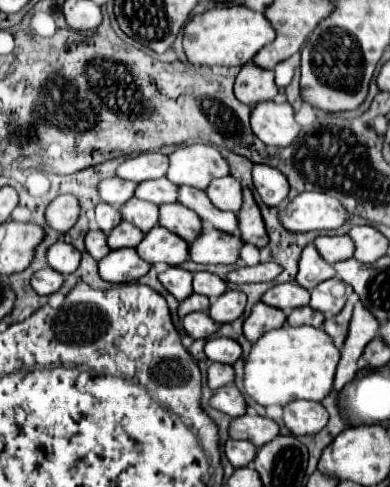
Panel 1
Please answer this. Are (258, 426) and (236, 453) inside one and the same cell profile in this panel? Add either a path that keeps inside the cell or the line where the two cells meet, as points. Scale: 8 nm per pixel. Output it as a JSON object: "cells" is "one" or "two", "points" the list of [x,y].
{"cells":"two","points":[[230,438],[236,440],[250,441],[256,448],[258,448]]}

